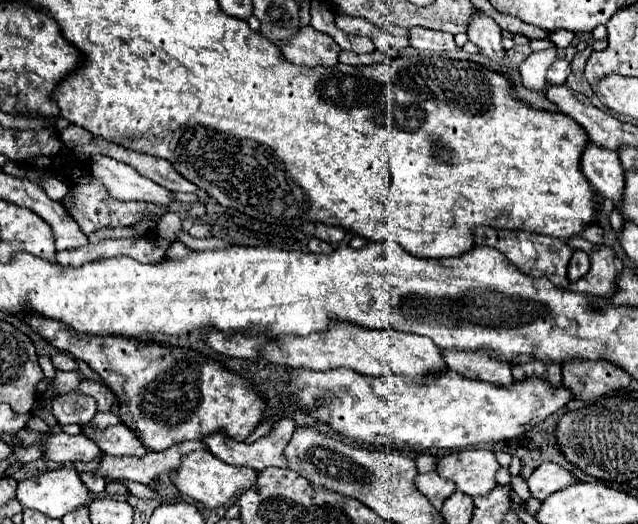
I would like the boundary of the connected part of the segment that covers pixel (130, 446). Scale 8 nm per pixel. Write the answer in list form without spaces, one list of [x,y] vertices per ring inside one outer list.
[[[123,424],[117,426],[109,426],[103,432],[91,430],[87,428],[89,438],[95,440],[95,444],[111,456],[135,456],[135,458],[143,458],[145,456],[145,446],[139,442],[139,438]]]

